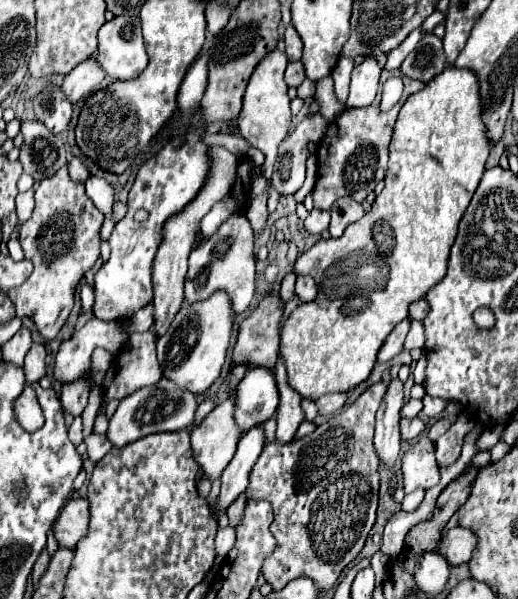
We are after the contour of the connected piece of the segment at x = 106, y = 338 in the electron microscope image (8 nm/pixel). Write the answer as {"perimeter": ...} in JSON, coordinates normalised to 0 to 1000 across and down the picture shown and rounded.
{"perimeter":[[[176,531],[137,564],[118,571],[106,598],[106,631],[114,638],[141,638],[160,624],[172,624],[176,588],[203,581],[214,591],[234,588],[245,578],[245,558],[234,554],[230,538],[199,538]]]}

